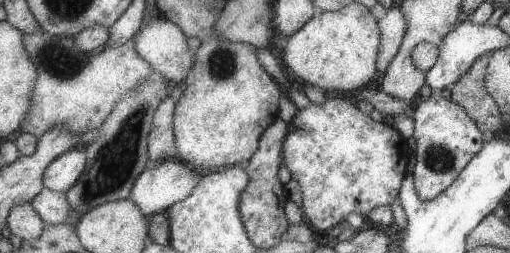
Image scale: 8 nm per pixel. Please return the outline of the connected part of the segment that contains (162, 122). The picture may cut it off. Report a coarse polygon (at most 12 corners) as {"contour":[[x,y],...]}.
{"contour":[[175,103],[158,105],[148,134],[148,159],[176,157]]}

